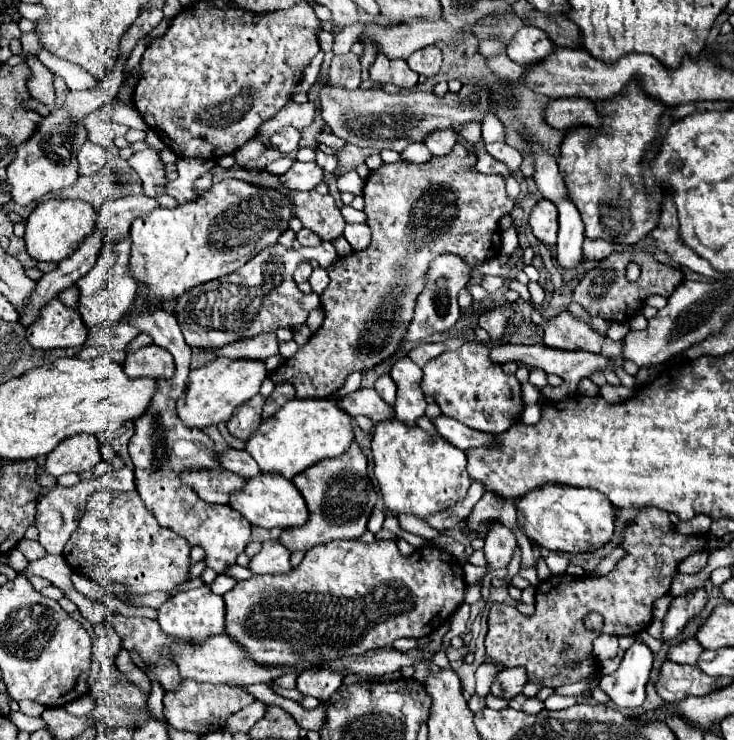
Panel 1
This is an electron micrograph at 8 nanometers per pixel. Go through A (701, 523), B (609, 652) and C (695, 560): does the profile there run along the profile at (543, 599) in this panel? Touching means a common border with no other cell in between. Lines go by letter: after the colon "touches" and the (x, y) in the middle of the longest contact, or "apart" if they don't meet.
A: touches (686, 534)
B: touches (594, 641)
C: touches (688, 556)

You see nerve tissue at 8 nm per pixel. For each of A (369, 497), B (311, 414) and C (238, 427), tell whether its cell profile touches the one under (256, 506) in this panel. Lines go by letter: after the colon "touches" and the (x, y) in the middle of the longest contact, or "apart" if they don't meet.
A: touches (306, 506)
B: touches (278, 474)
C: apart

